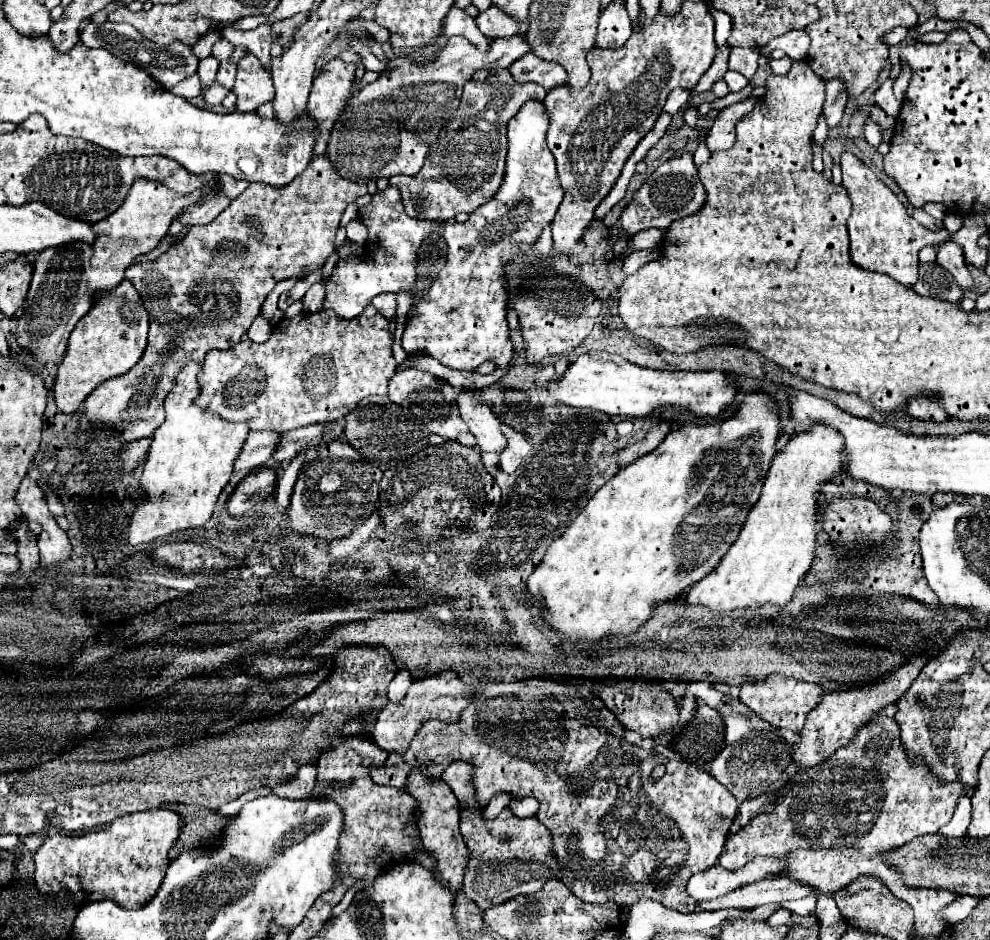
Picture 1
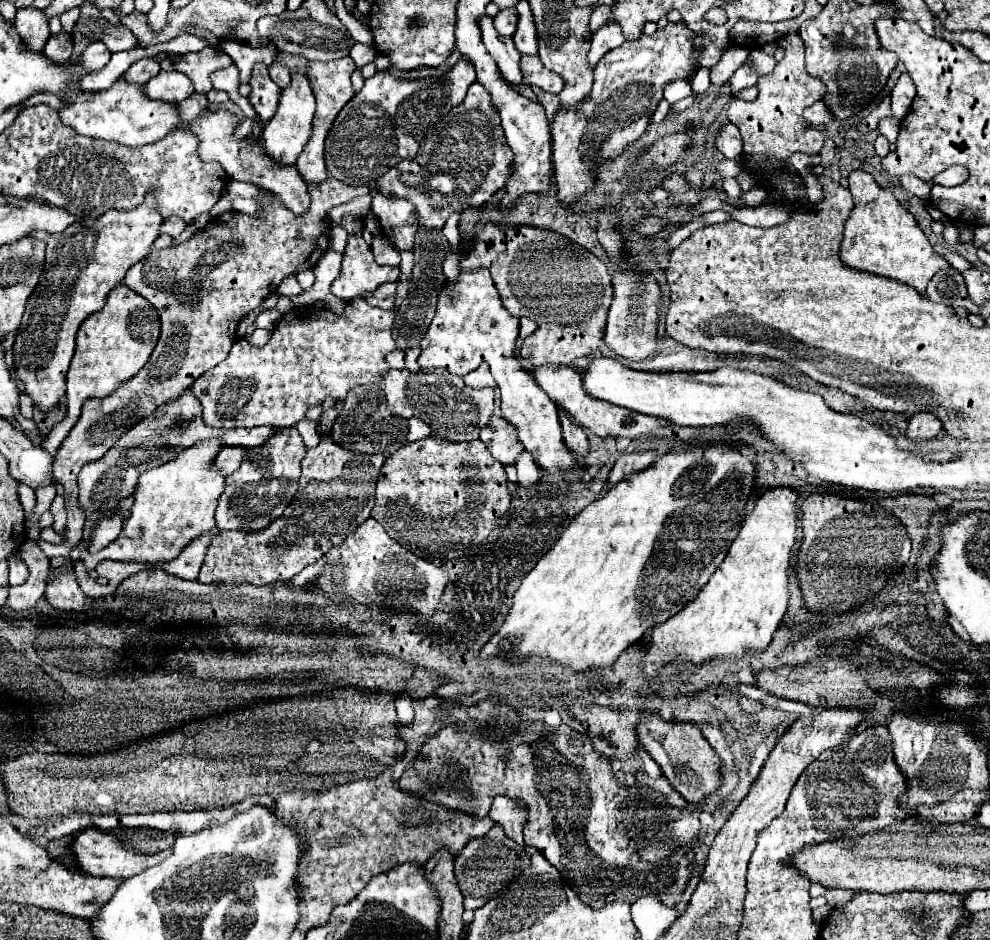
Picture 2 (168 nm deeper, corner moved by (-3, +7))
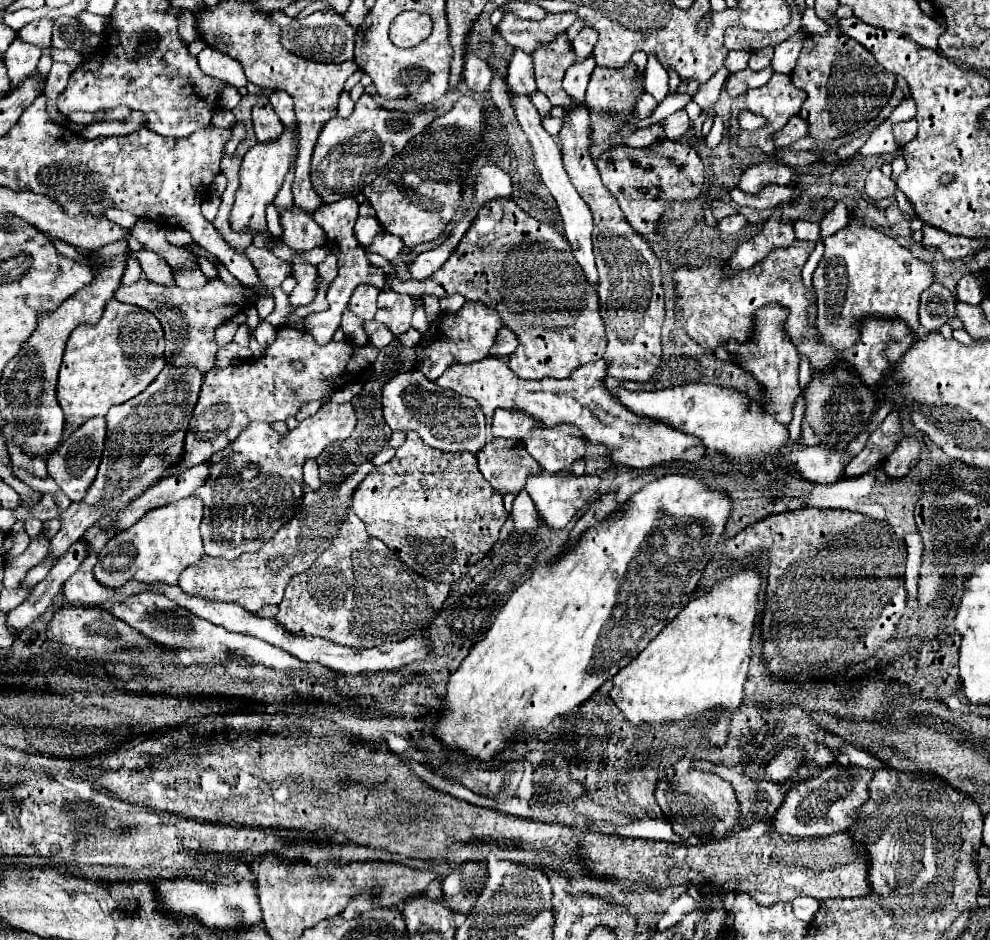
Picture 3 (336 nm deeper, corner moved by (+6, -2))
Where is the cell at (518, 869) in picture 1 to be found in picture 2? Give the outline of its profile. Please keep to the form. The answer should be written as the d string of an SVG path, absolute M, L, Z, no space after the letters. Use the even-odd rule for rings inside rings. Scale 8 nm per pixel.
M494 824L492 830L486 836L472 838L456 856L456 880L464 894L464 908L466 910L478 910L484 906L492 894L496 894L508 880L510 868L524 868L530 866L530 856L526 854L526 848L512 842L500 824Z

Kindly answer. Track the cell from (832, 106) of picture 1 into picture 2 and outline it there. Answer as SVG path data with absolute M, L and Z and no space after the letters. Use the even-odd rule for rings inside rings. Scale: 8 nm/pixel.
M818 100L816 104L812 104L806 112L804 112L804 120L812 126L820 126L820 124L828 124L832 120L832 112L826 104L826 100Z

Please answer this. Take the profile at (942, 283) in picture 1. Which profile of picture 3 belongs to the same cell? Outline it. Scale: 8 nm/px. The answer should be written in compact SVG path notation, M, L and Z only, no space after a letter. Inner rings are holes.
M933 283L929 289L921 293L921 303L919 303L921 329L925 333L939 331L939 327L945 325L951 317L955 317L953 293L947 287Z

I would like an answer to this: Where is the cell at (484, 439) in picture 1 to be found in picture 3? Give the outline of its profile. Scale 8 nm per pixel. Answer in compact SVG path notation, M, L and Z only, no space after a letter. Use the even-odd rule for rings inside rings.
M493 439L477 455L479 471L495 493L517 495L523 491L529 475L539 475L541 465L525 451L517 439Z

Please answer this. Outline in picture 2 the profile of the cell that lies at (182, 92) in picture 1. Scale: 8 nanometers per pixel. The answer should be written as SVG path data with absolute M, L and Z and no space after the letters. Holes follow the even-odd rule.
M160 70L158 76L146 82L146 94L154 100L182 102L194 94L194 86L188 76L182 76L182 72Z

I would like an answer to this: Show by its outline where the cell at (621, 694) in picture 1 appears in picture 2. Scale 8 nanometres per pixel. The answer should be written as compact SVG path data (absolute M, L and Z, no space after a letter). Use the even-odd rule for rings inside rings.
M644 710L640 712L640 720L636 724L638 740L644 750L656 760L662 768L668 782L688 800L694 804L704 804L704 796L716 792L720 786L720 758L712 750L712 746L704 740L702 732L692 722L680 720L666 720L656 712Z

